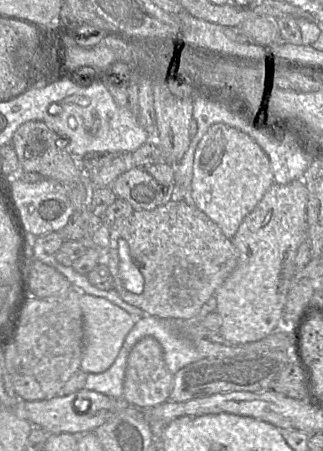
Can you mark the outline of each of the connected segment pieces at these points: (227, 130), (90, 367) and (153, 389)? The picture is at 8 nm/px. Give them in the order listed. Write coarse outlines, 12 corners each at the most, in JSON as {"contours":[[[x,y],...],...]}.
{"contours":[[[211,125],[194,205],[231,239],[274,183],[247,134]],[[81,294],[80,369],[102,373],[135,319],[105,298]],[[160,343],[128,355],[122,398],[134,407],[168,401],[173,378]]]}

